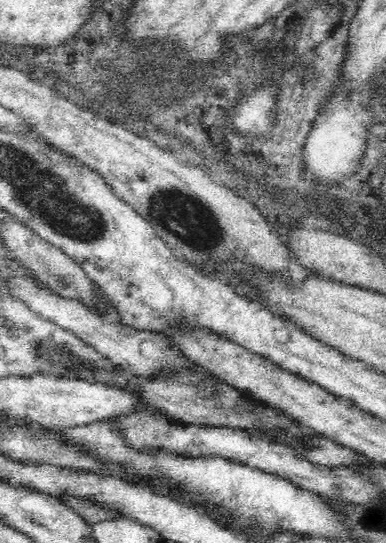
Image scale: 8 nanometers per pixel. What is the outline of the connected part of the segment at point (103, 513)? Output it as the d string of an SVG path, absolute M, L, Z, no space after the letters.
M63 492L58 499L63 505L66 505L79 515L79 517L82 517L83 521L90 526L94 523L111 521L111 519L126 518L125 514L123 514L119 508L113 508L107 506L107 504L101 504L101 502L95 502L95 500L91 500L91 498L83 498L83 496L77 494L67 494L67 492Z

